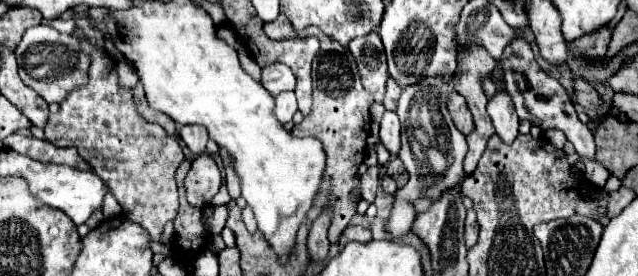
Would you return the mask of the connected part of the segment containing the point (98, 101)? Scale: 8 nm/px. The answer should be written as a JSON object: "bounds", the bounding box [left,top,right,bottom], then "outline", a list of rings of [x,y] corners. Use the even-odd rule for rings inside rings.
{"bounds":[45,38,185,242],"outline":[[[85,38],[81,48],[91,54],[89,84],[73,90],[59,104],[59,112],[47,120],[45,136],[55,146],[75,146],[81,158],[91,164],[93,172],[113,192],[125,216],[141,224],[159,242],[163,226],[177,216],[175,170],[185,158],[183,148],[175,136],[167,136],[161,126],[137,114],[131,90],[119,86],[115,64],[103,50]]]}

